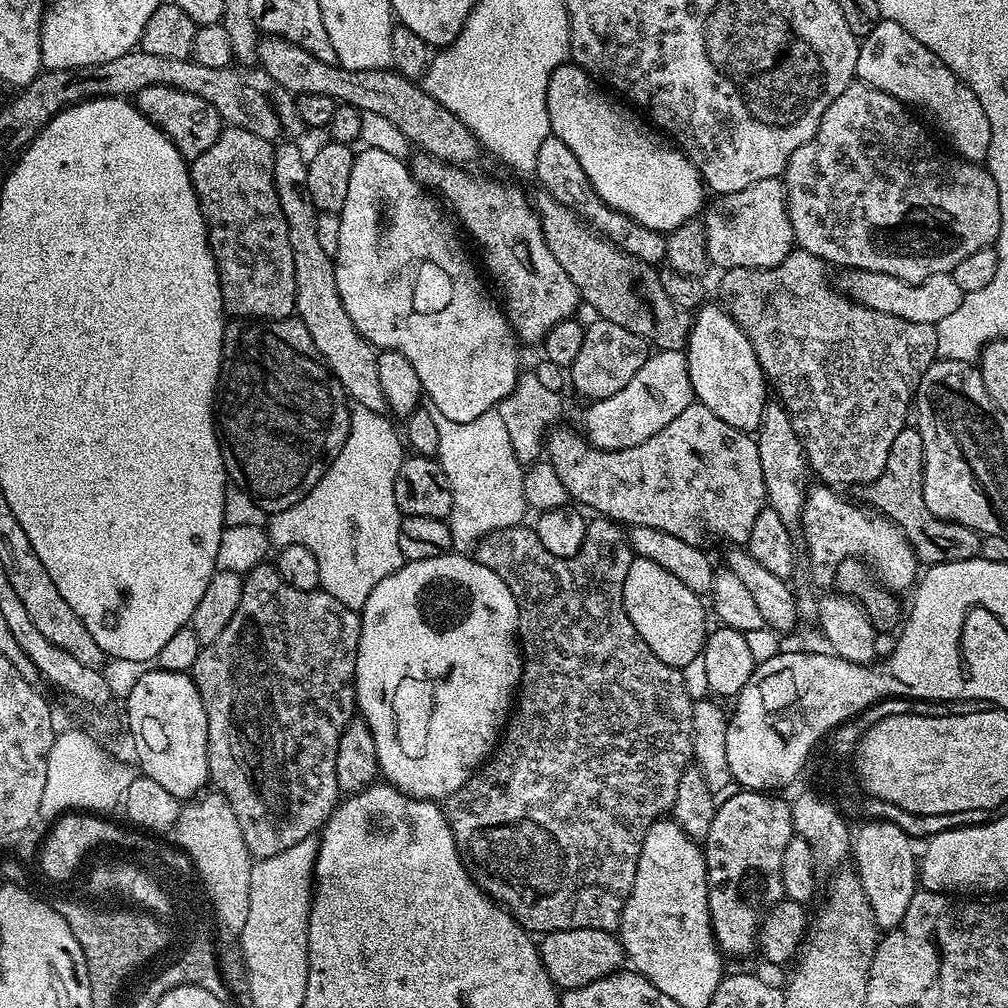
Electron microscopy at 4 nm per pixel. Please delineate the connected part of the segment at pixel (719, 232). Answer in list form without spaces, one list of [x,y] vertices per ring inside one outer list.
[[[766,178],[762,182],[754,182],[754,186],[746,186],[746,190],[738,190],[734,194],[717,195],[716,200],[707,205],[702,216],[704,233],[706,234],[706,250],[709,261],[720,270],[730,268],[773,268],[782,262],[792,251],[796,239],[788,217],[788,199],[784,196],[784,182],[780,178]]]

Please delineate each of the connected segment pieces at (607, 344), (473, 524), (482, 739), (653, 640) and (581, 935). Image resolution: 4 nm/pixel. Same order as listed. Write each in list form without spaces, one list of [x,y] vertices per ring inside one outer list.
[[[596,318],[592,324],[585,327],[582,347],[571,367],[568,369],[568,378],[573,386],[588,400],[601,400],[610,394],[616,394],[634,378],[634,374],[642,368],[644,361],[650,355],[648,342],[640,335],[619,326],[609,319]]]
[[[431,411],[431,418],[437,423],[439,450],[436,458],[443,467],[443,473],[451,486],[451,514],[448,525],[455,543],[472,546],[479,543],[485,536],[498,529],[513,527],[512,520],[520,520],[526,513],[524,502],[524,468],[515,457],[514,447],[510,444],[509,433],[505,423],[499,418],[497,411],[478,414],[473,424],[453,422],[441,412]]]
[[[449,554],[425,560],[409,560],[390,578],[382,578],[370,598],[366,598],[360,614],[360,641],[356,659],[356,707],[359,715],[370,726],[374,734],[374,747],[378,749],[378,762],[383,779],[392,787],[419,800],[447,801],[472,777],[472,773],[481,767],[493,755],[498,737],[508,722],[514,707],[514,691],[519,687],[523,672],[522,650],[519,646],[519,625],[516,599],[510,594],[510,586],[494,574],[485,564],[480,564],[471,555],[456,556]]]
[[[636,556],[630,570],[626,570],[624,605],[634,630],[642,634],[642,642],[670,666],[682,669],[703,653],[710,624],[704,621],[704,604],[697,593],[690,591],[670,570],[662,570],[658,562]]]
[[[579,928],[546,932],[539,937],[540,960],[546,966],[552,983],[557,989],[581,988],[598,978],[606,978],[612,972],[625,967],[626,957],[619,939],[607,928]]]

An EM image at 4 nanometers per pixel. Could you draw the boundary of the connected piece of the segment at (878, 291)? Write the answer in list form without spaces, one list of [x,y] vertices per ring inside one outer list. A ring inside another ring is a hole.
[[[849,268],[841,271],[839,275],[839,291],[843,292],[848,299],[853,300],[855,304],[865,304],[868,308],[882,310],[898,318],[906,318],[910,322],[937,324],[942,318],[954,314],[954,310],[958,310],[958,306],[964,301],[964,291],[947,272],[934,274],[926,278],[922,284],[907,284],[890,274],[867,272],[861,268]]]

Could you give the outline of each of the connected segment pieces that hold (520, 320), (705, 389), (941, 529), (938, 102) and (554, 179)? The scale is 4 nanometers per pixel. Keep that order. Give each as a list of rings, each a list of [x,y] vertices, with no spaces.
[[[427,154],[414,156],[410,160],[412,177],[443,197],[463,231],[465,228],[476,239],[489,274],[504,287],[502,304],[517,337],[525,345],[539,345],[558,322],[573,319],[577,315],[576,307],[582,304],[580,291],[570,282],[570,274],[558,266],[558,258],[554,258],[550,246],[546,246],[540,217],[529,197],[528,200],[524,197],[523,190],[500,180],[471,176],[468,173],[471,171]]]
[[[705,302],[695,309],[686,355],[692,394],[699,404],[706,406],[706,410],[714,410],[714,414],[718,414],[722,422],[730,422],[730,426],[743,432],[755,433],[762,422],[764,405],[769,403],[770,388],[765,381],[762,366],[754,354],[754,346],[750,346],[750,338],[746,338],[732,315],[719,303]]]
[[[906,426],[898,434],[898,438],[894,438],[894,446],[890,446],[886,470],[882,470],[882,474],[878,474],[872,484],[865,484],[859,489],[859,499],[903,530],[904,537],[910,542],[921,565],[931,566],[977,559],[980,554],[980,533],[961,524],[952,524],[949,520],[939,520],[937,516],[930,514],[930,506],[926,506],[926,498],[922,494],[923,485],[922,434],[914,426]]]
[[[881,18],[878,26],[874,26],[874,30],[870,30],[870,34],[860,40],[856,80],[898,98],[913,109],[921,108],[940,127],[941,134],[952,143],[951,151],[959,159],[973,162],[987,161],[990,150],[990,118],[986,118],[986,110],[982,110],[982,102],[978,102],[976,89],[961,80],[959,75],[953,72],[952,65],[947,64],[936,51],[922,46],[922,42],[914,38],[914,34],[906,34],[906,30],[898,26],[898,22]]]
[[[550,134],[546,138],[546,142],[542,142],[542,146],[538,150],[534,176],[535,179],[540,179],[539,187],[543,191],[549,192],[559,204],[574,210],[584,220],[589,221],[591,227],[595,228],[601,236],[614,242],[626,254],[636,256],[639,260],[645,260],[647,264],[653,266],[659,265],[664,260],[667,235],[650,230],[646,226],[634,222],[634,218],[606,206],[606,202],[602,202],[602,198],[598,198],[594,186],[590,186],[590,178],[586,178],[586,170],[582,170],[578,158],[574,158],[570,146],[566,146],[566,142],[562,142],[562,138]]]

